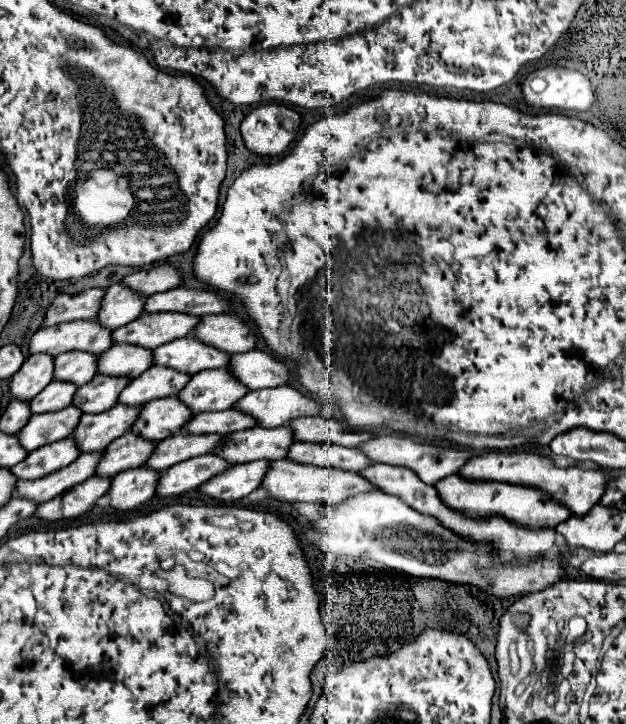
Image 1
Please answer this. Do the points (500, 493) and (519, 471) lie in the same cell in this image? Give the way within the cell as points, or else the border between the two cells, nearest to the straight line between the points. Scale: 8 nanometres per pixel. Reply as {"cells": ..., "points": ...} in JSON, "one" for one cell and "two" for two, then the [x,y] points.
{"cells":"two","points":[[464,478],[501,481],[504,483],[520,484],[524,487],[537,487],[540,488],[540,491],[545,491],[551,496]]}

